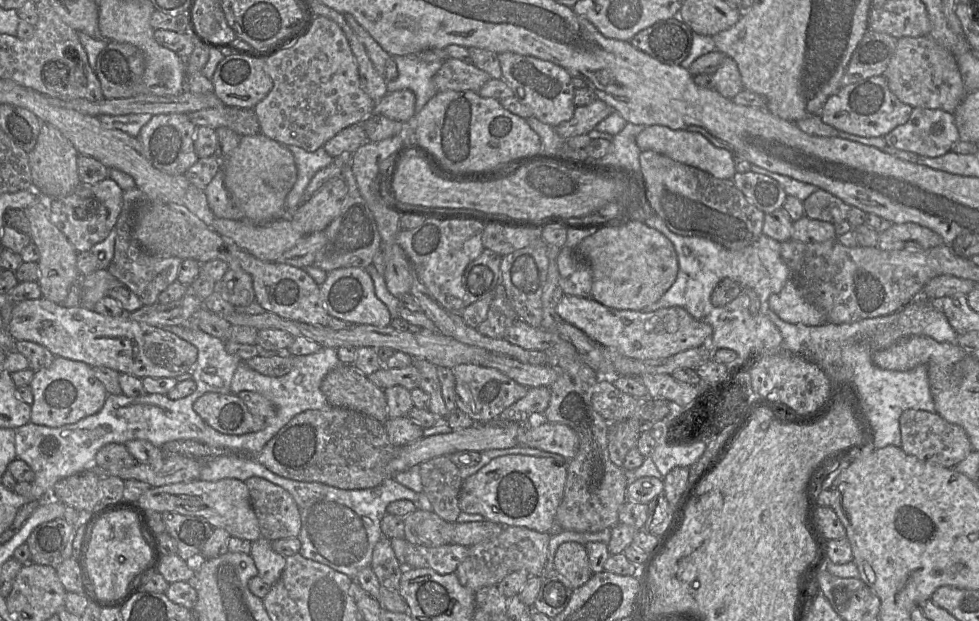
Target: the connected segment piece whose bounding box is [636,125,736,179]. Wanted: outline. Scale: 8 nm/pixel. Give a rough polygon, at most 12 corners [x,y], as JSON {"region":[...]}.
{"region":[[646,126],[651,150],[718,179],[736,173],[734,155],[698,132]]}

